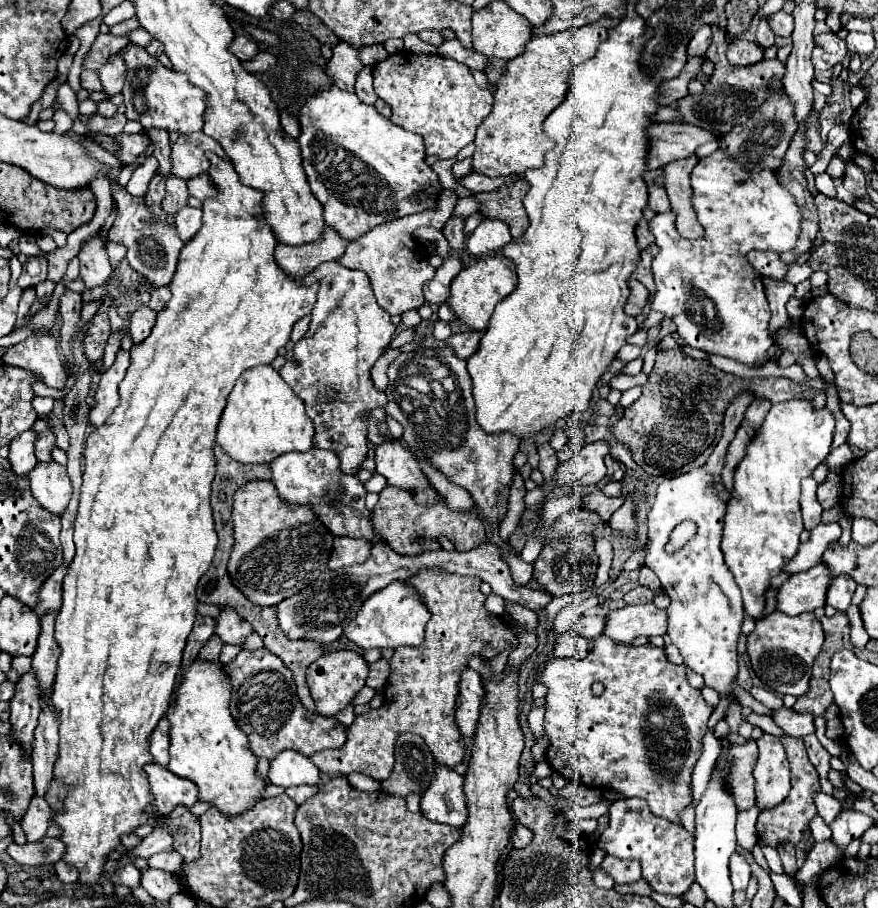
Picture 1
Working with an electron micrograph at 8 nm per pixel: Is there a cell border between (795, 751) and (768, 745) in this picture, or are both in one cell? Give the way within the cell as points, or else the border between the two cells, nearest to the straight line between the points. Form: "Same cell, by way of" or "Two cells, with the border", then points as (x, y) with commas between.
Two cells, with the border (761, 812), (782, 803), (791, 789), (790, 764), (786, 757), (785, 746), (780, 741), (780, 738)

